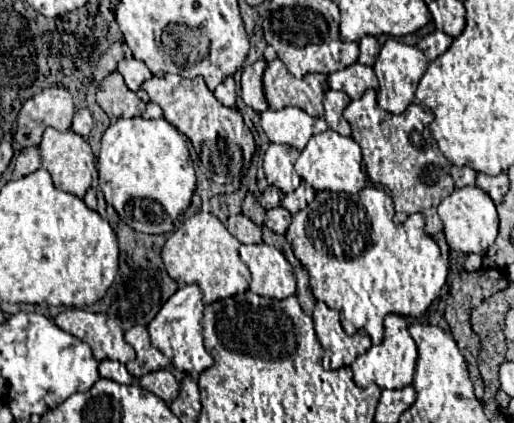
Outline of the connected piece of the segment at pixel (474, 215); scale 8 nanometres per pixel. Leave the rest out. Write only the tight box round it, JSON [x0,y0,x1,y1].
[438,185,498,255]

